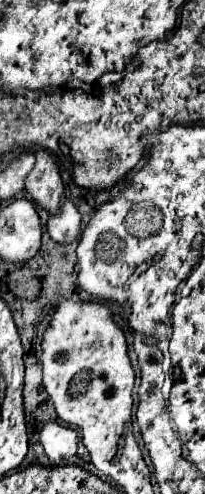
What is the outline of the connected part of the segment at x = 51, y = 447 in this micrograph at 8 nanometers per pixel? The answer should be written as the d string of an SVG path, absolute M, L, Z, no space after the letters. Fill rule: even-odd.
M47 421L39 431L39 441L51 463L63 463L77 453L77 433L69 425Z

